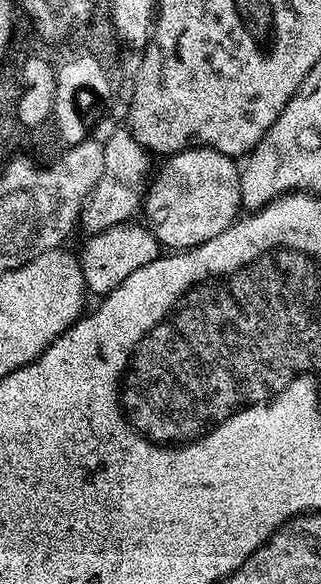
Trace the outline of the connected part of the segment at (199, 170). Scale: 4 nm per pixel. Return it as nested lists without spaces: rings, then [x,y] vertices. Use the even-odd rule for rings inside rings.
[[[192,146],[181,152],[175,152],[162,161],[163,165],[154,169],[147,185],[141,205],[142,215],[147,215],[145,227],[156,236],[160,245],[167,250],[186,250],[198,244],[217,238],[230,224],[235,223],[240,211],[239,202],[239,168],[230,156],[221,154],[212,148]]]

